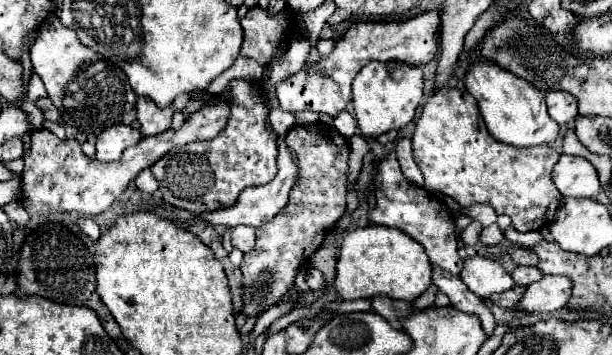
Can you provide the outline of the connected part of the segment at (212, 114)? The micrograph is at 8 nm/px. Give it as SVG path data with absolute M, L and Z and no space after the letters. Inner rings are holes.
M218 99L214 105L204 107L202 111L194 113L178 131L164 131L156 137L144 137L140 145L126 149L122 159L116 163L100 163L88 159L80 145L74 139L60 141L54 133L34 133L32 147L24 157L24 171L22 171L22 193L20 205L30 215L46 215L48 211L58 213L82 213L82 215L98 215L112 205L112 201L128 187L136 175L154 165L164 153L168 153L176 145L186 145L190 141L204 141L212 139L214 133L220 133L228 123L228 103L226 99Z

